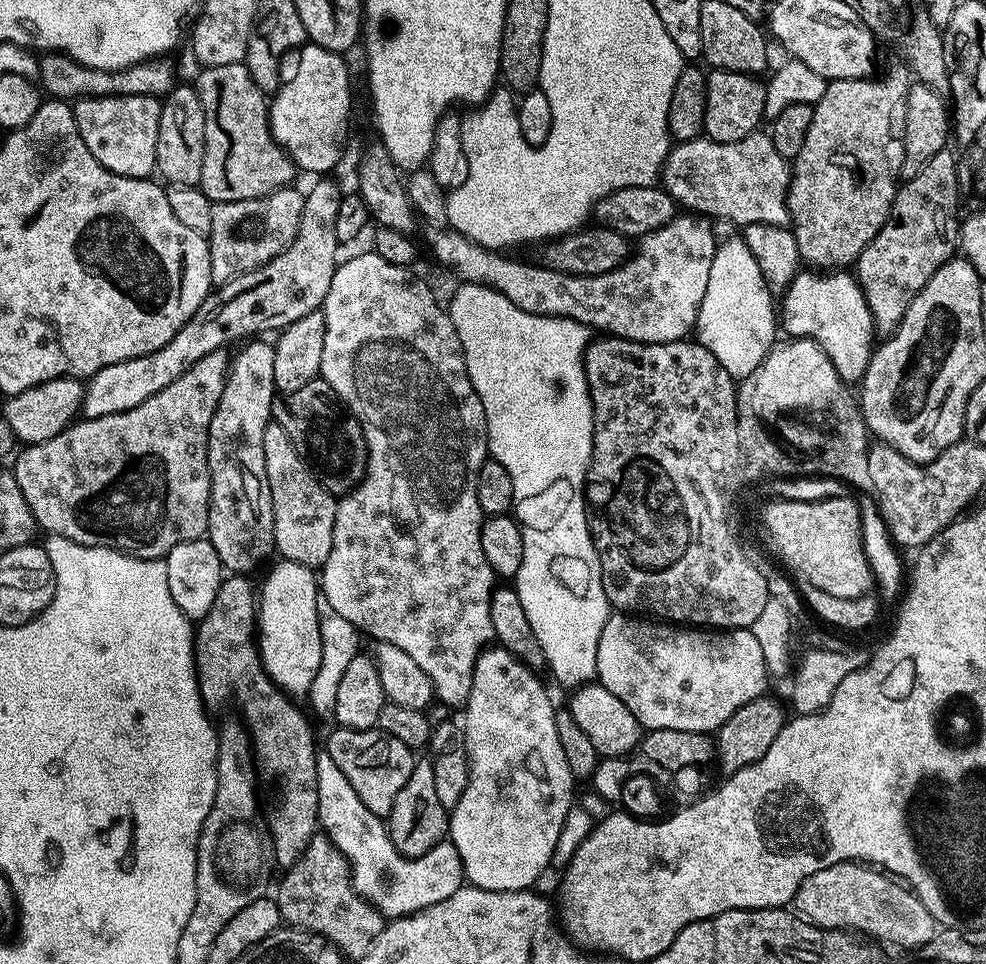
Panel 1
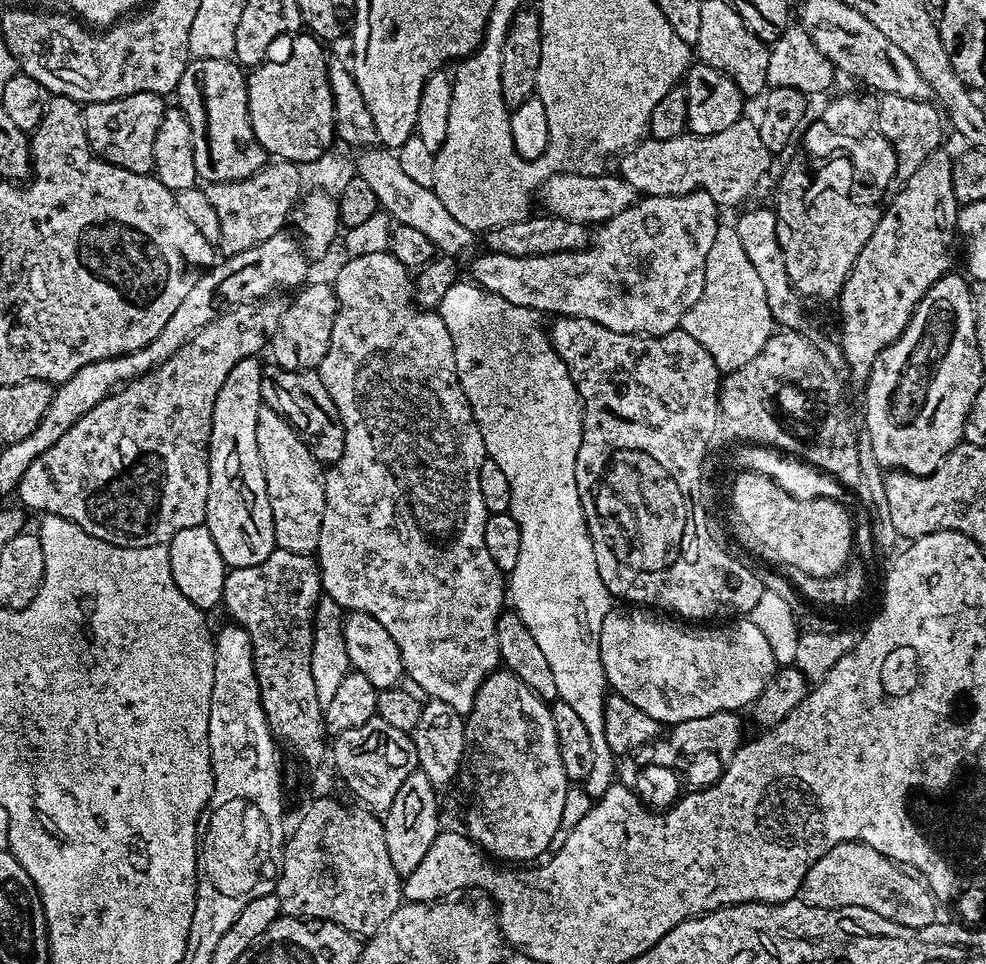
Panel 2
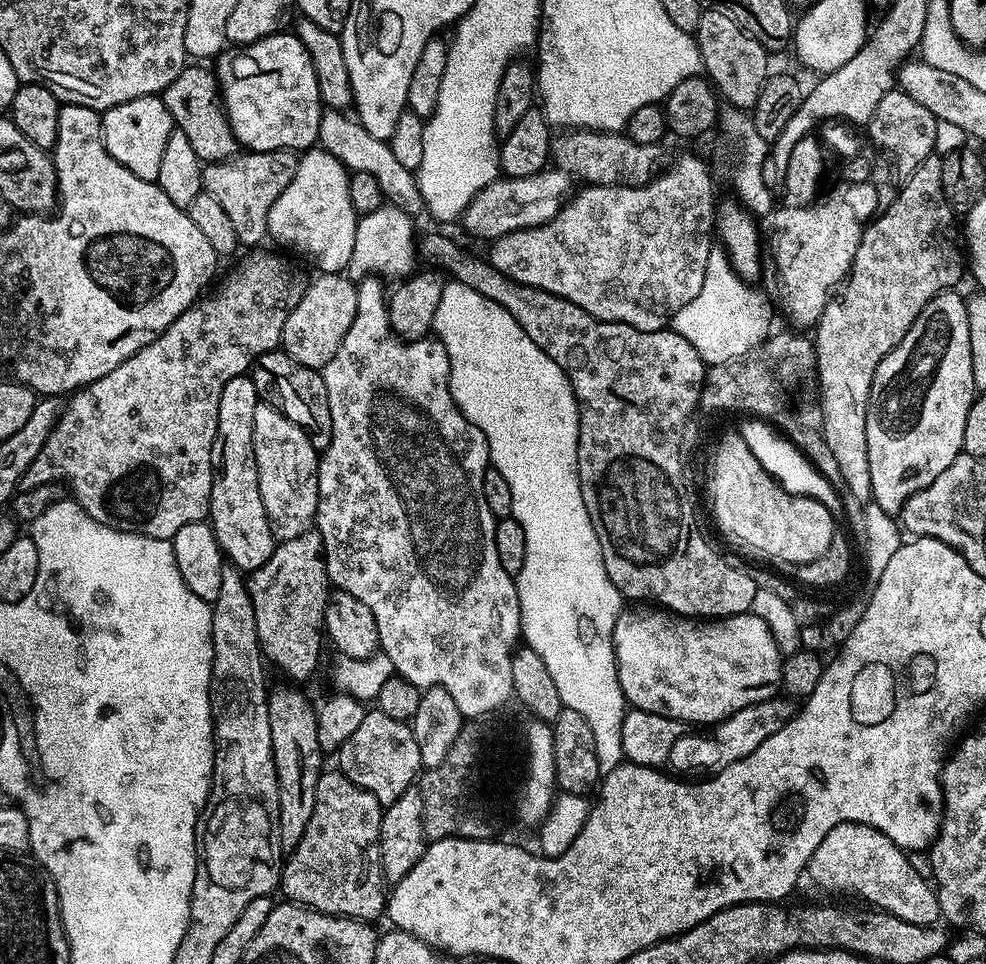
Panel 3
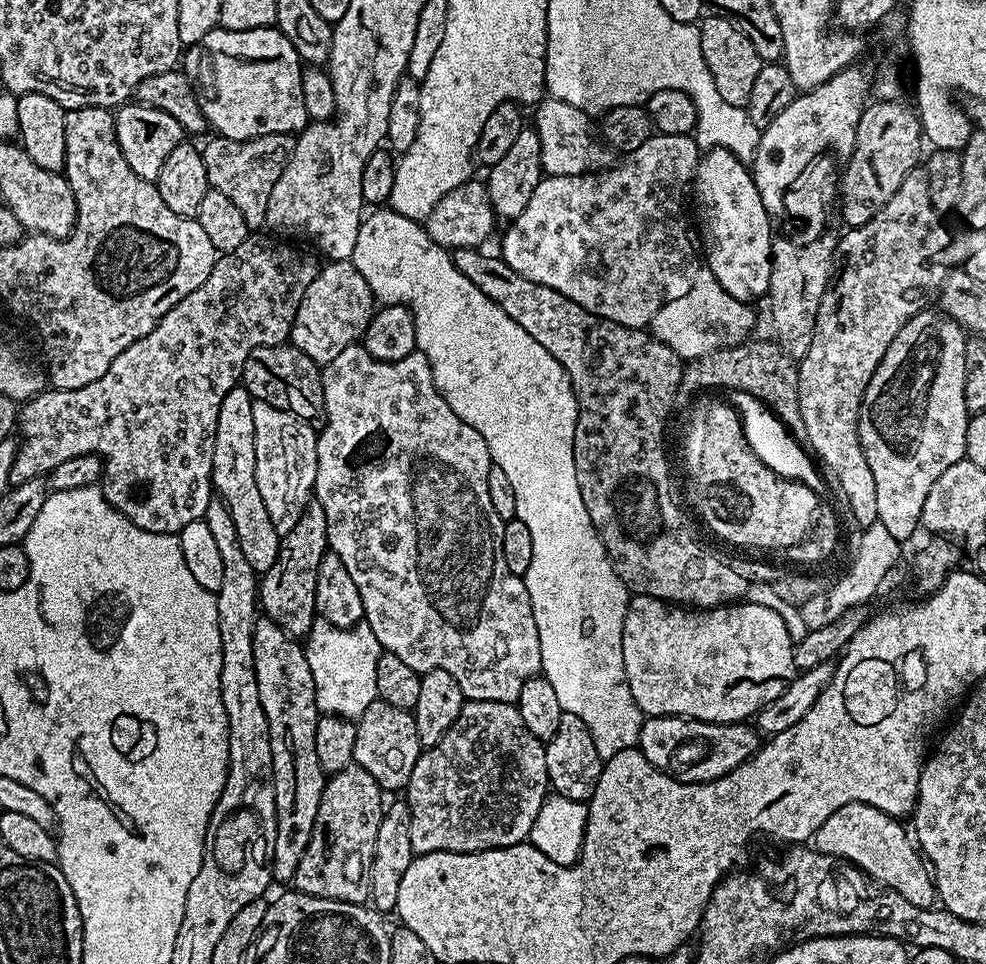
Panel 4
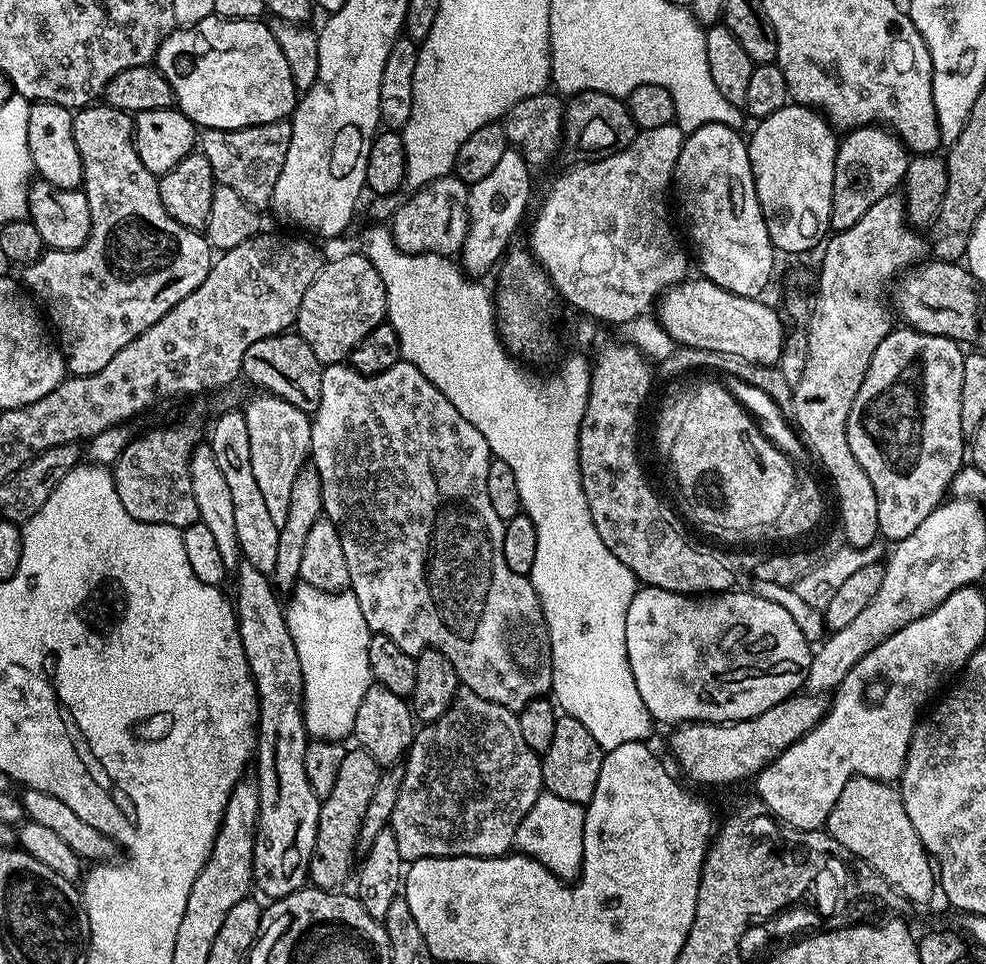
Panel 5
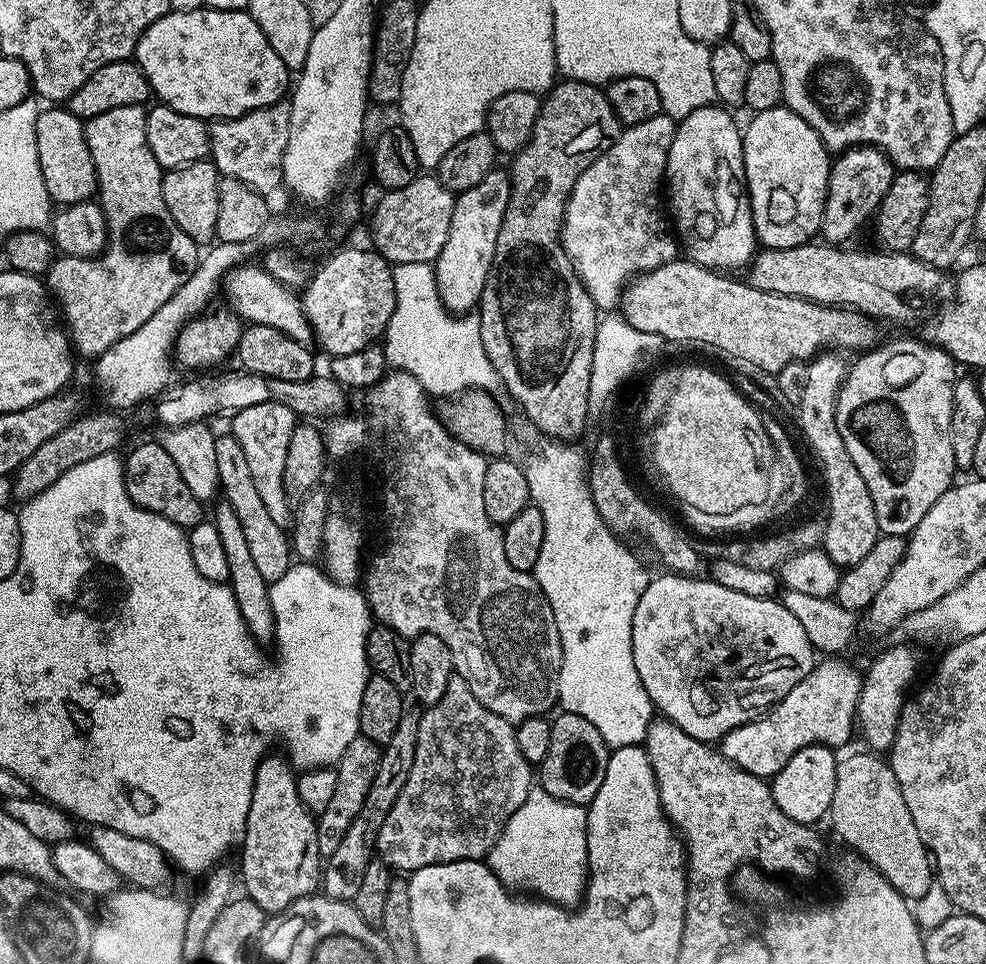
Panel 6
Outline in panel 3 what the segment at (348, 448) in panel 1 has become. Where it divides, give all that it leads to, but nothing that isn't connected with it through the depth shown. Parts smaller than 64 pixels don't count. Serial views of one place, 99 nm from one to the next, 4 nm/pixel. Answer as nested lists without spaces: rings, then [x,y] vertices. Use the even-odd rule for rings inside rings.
[[[273,350],[259,356],[252,364],[250,375],[261,401],[274,406],[283,416],[290,418],[290,422],[304,429],[317,453],[323,454],[330,446],[332,437],[330,398],[323,375],[315,368],[302,366],[302,362],[294,362],[294,358],[282,350]]]

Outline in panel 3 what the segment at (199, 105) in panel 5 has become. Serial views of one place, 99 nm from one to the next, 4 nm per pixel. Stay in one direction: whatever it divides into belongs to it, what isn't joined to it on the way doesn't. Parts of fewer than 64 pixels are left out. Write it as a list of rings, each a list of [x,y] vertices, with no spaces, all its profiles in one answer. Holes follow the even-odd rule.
[[[281,30],[253,44],[221,52],[215,61],[214,71],[216,83],[220,85],[220,99],[224,102],[237,145],[250,152],[286,148],[289,152],[300,154],[319,141],[322,105],[318,94],[318,78],[314,78],[314,62],[310,62],[306,46],[302,46],[300,39],[291,31]]]

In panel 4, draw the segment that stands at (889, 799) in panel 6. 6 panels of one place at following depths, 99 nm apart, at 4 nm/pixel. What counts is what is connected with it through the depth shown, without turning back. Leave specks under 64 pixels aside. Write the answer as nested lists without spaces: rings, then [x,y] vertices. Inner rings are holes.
[[[850,802],[834,810],[834,814],[822,822],[814,837],[814,848],[835,857],[837,861],[855,864],[867,876],[902,894],[906,902],[914,902],[914,906],[933,907],[938,897],[929,865],[918,851],[909,829],[907,832],[900,824],[903,823],[897,817],[874,806]]]

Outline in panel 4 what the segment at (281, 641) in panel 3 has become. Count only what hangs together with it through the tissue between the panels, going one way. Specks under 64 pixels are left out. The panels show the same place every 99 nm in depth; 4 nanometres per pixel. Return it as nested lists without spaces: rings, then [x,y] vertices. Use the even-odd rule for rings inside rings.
[[[315,498],[308,501],[306,510],[290,534],[280,541],[278,558],[274,558],[274,566],[259,577],[258,604],[263,615],[268,616],[282,630],[293,638],[307,637],[312,624],[318,619],[314,602],[314,582],[318,574],[318,562],[322,562],[324,553],[329,551],[326,534],[326,513]]]

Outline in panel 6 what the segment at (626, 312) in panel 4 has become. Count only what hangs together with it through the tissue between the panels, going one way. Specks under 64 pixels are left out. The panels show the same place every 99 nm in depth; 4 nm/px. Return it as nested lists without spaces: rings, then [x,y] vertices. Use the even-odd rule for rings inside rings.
[[[667,114],[646,118],[646,122],[627,125],[614,146],[610,146],[610,150],[606,150],[602,158],[586,166],[586,170],[582,170],[570,194],[564,211],[564,224],[560,228],[560,243],[564,245],[564,252],[572,259],[574,270],[580,275],[580,281],[586,286],[597,309],[615,309],[621,303],[624,290],[633,278],[653,272],[658,266],[677,259],[678,240],[662,207],[666,158],[670,154],[670,142],[674,142],[676,126],[677,121]]]

